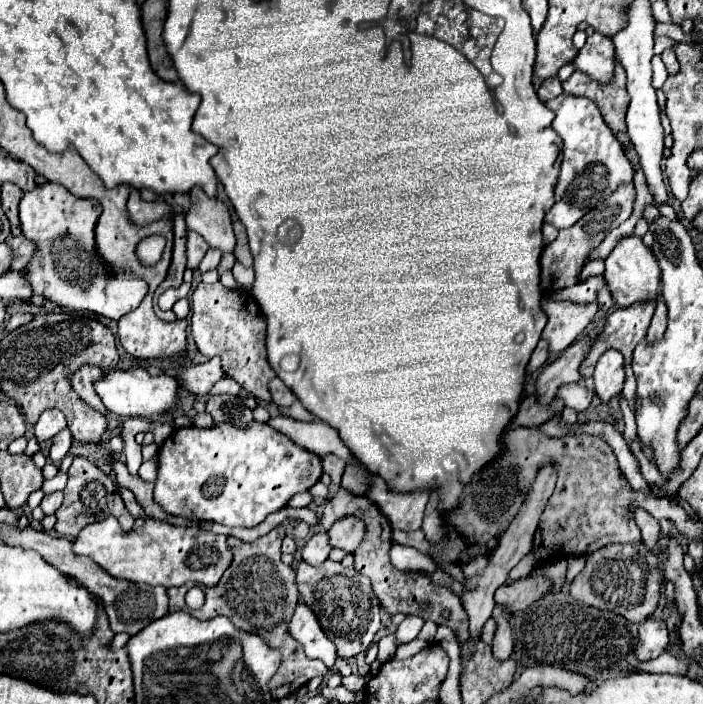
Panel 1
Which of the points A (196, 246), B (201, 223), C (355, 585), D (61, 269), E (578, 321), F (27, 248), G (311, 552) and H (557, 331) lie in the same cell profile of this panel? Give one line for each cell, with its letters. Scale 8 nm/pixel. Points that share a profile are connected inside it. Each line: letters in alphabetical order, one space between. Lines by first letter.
A
B
C
D
E H
F
G

